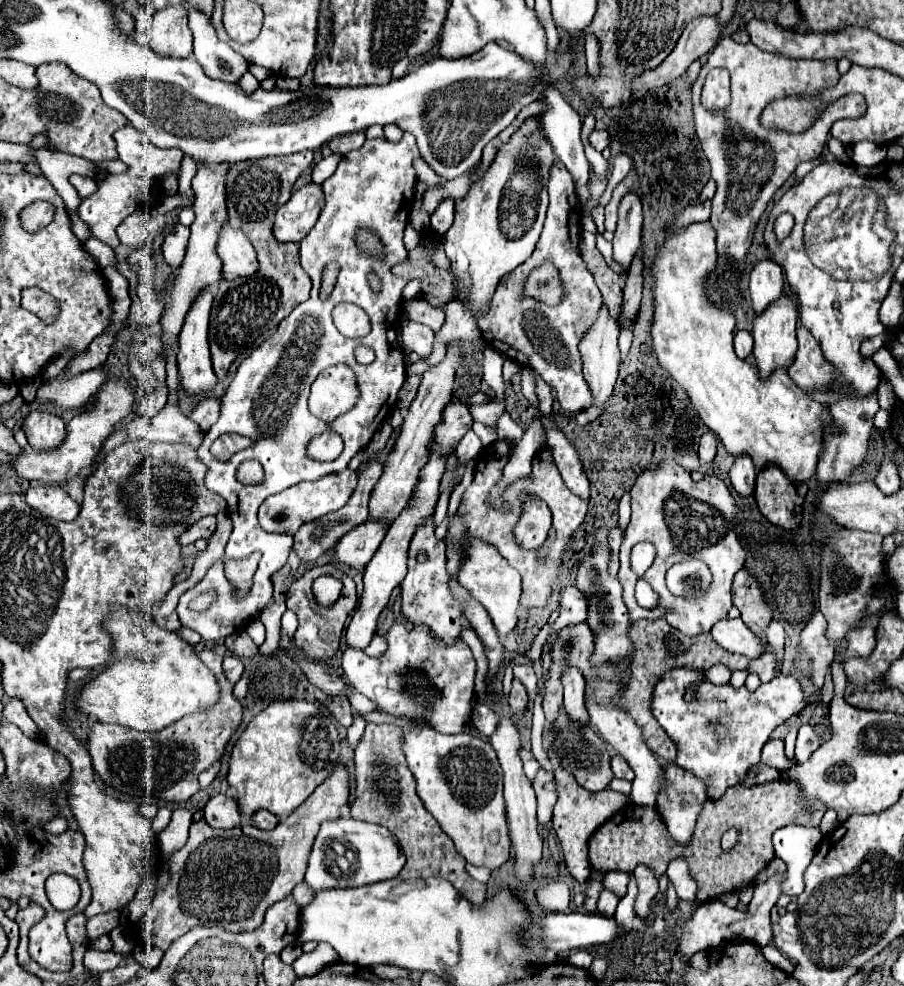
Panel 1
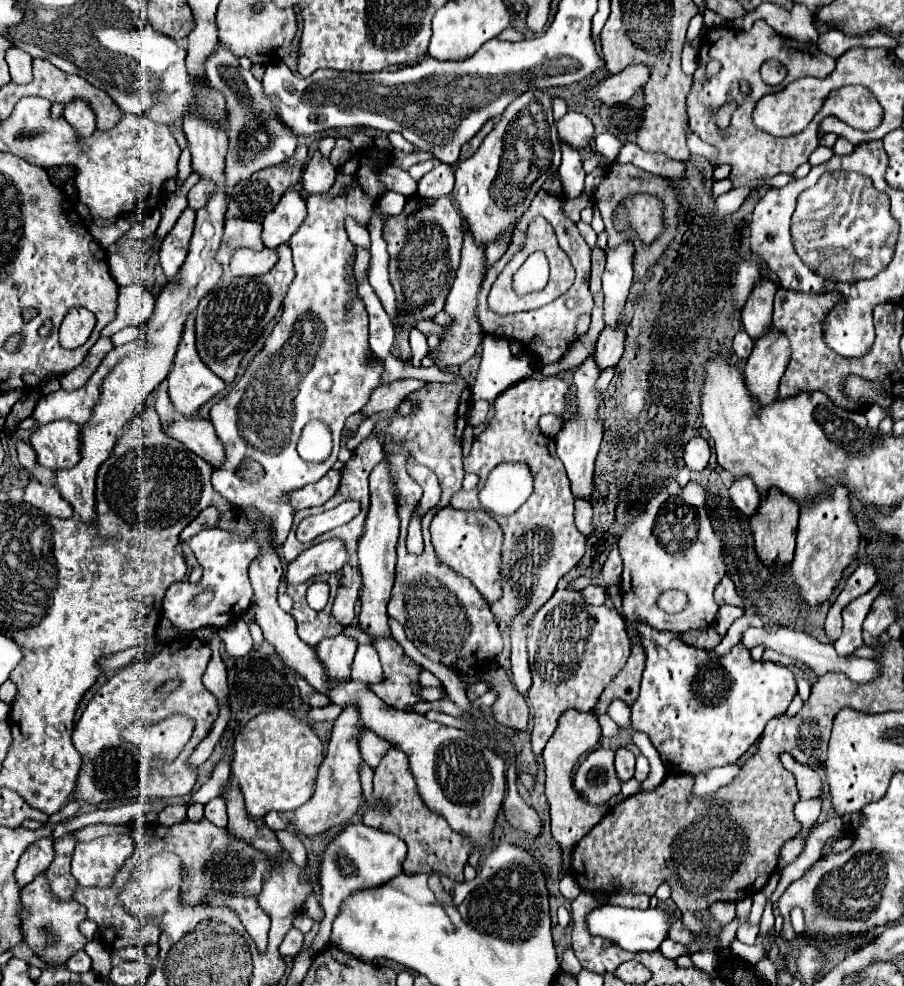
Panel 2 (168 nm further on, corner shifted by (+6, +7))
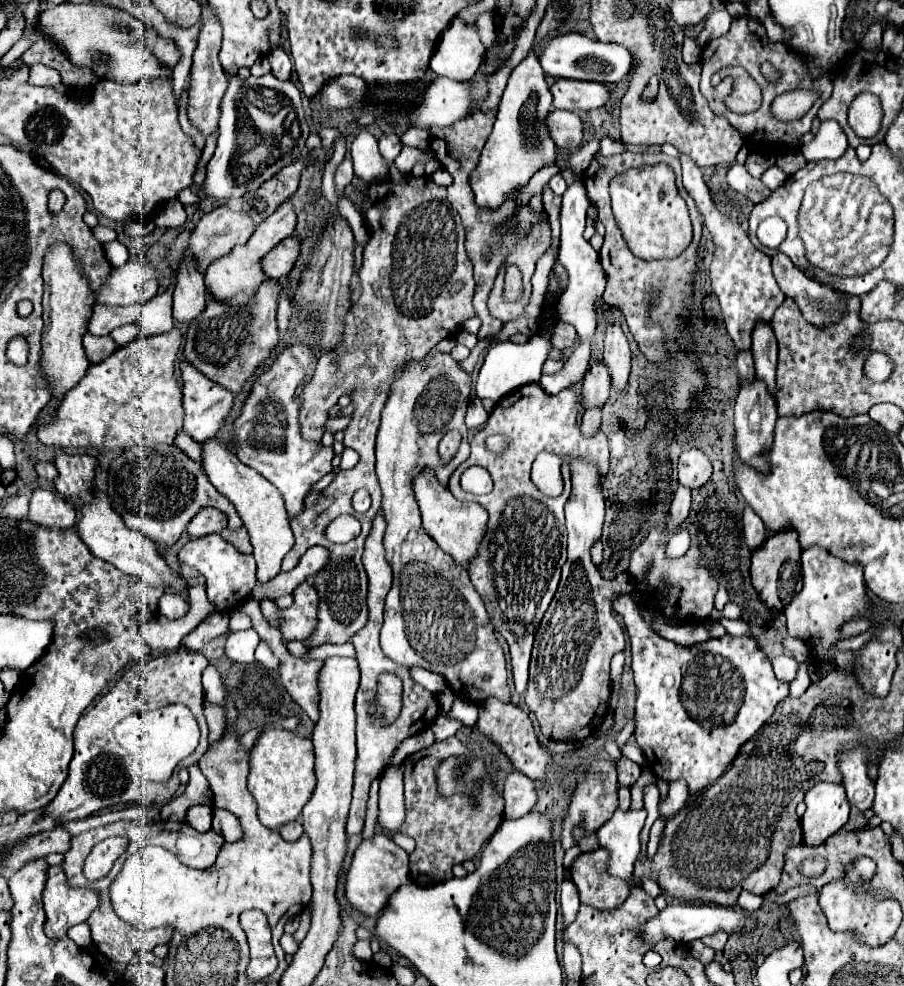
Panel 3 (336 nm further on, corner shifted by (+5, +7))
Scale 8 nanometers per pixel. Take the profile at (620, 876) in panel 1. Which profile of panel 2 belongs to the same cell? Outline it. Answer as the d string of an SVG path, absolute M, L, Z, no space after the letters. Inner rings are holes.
M601 906L587 916L589 932L593 936L603 936L613 940L623 950L631 952L653 952L661 946L661 942L669 936L671 930L671 914L663 908L647 908L647 910L629 910L619 906Z

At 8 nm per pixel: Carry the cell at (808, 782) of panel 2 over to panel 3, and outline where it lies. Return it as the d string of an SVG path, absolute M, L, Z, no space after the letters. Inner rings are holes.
M824 784L824 794L806 794L804 804L802 832L804 844L808 846L820 846L846 824L850 814L850 804L840 784Z

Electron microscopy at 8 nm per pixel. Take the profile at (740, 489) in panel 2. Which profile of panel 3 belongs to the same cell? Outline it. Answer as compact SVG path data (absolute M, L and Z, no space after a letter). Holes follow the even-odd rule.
M744 508L742 514L742 522L744 522L744 536L746 536L746 544L750 550L758 548L764 538L766 538L766 526L760 520L760 516L756 516L756 512L752 512L752 508Z

